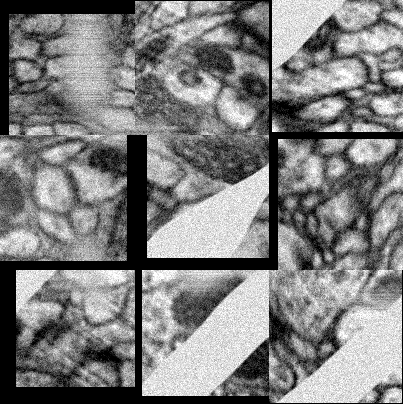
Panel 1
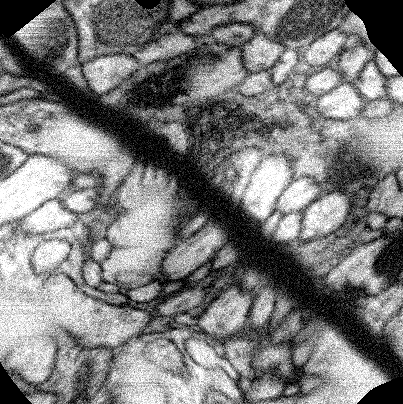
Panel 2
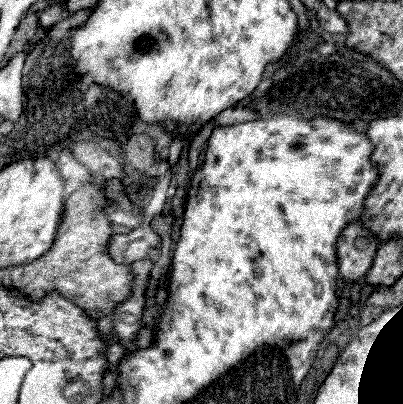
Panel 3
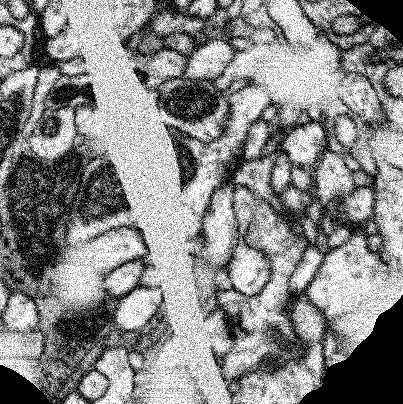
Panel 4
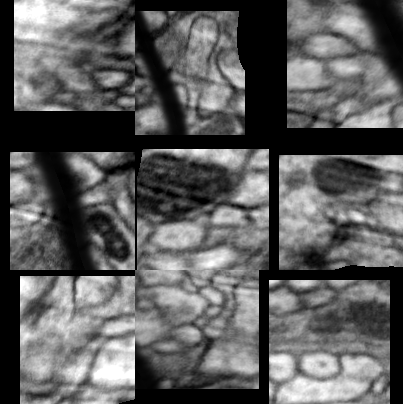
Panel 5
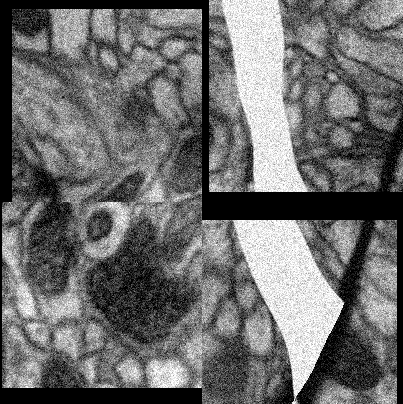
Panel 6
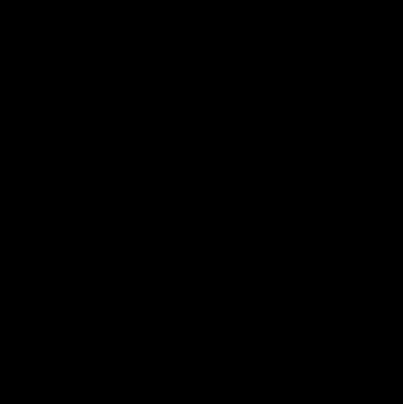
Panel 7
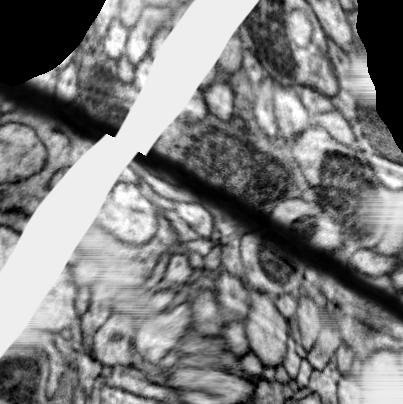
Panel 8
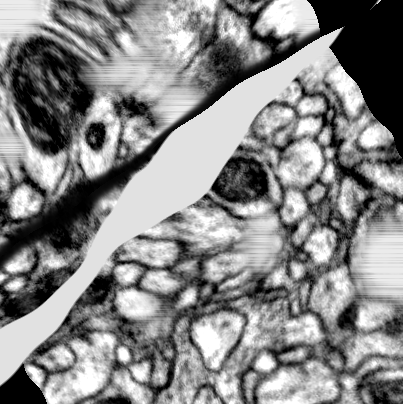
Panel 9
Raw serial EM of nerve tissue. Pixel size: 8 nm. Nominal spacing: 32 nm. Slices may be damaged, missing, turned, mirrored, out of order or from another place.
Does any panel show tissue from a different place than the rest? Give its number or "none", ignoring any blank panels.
3

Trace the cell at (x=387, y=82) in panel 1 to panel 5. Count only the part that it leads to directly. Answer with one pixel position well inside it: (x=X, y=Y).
(x=186, y=334)

